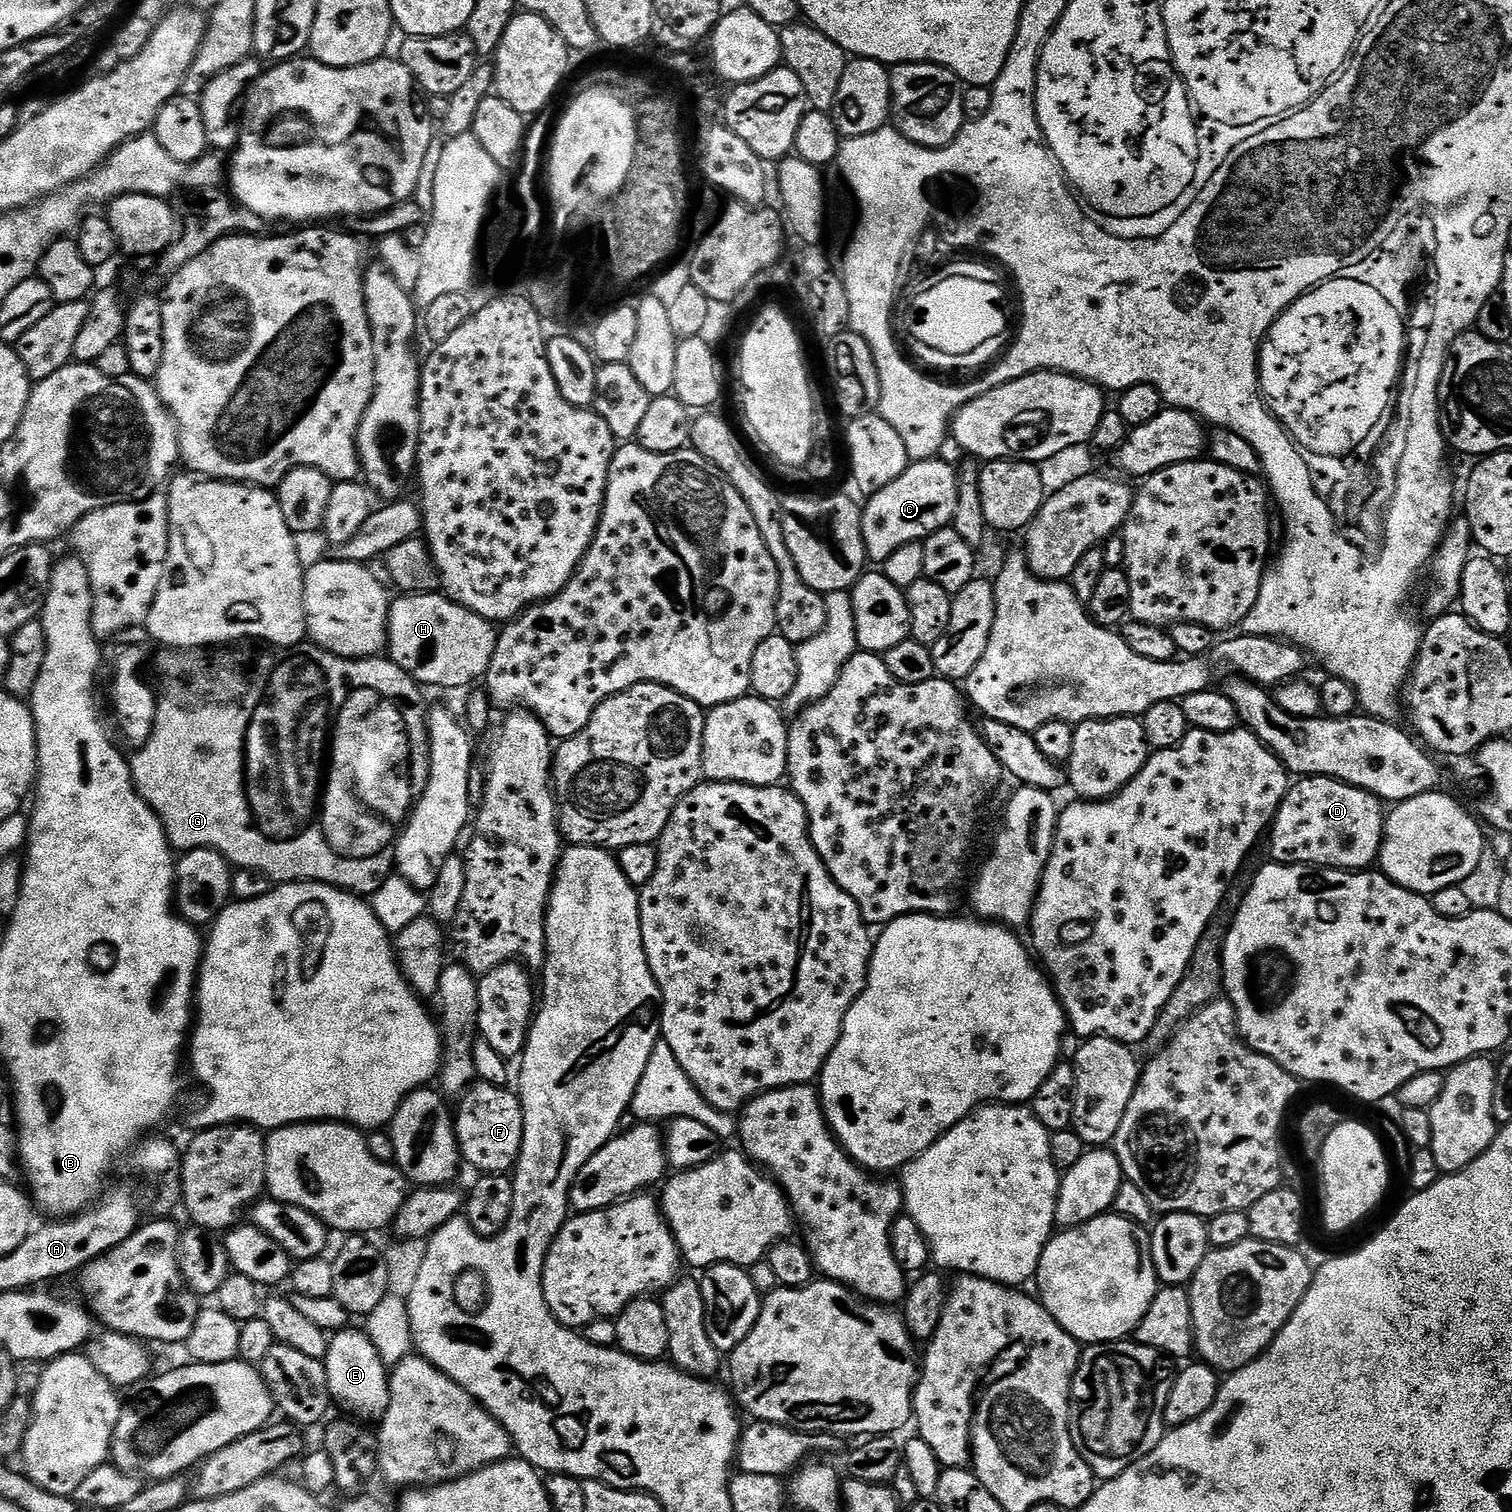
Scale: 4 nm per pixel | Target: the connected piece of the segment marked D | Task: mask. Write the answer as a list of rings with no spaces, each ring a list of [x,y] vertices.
[[[1306,776],[1297,779],[1288,789],[1284,801],[1270,825],[1271,859],[1278,864],[1310,864],[1317,868],[1368,870],[1377,863],[1380,843],[1384,840],[1385,805],[1372,792],[1332,780],[1329,776]]]

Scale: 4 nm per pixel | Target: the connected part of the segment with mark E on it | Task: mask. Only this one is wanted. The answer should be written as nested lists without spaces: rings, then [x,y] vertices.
[[[354,1328],[341,1329],[329,1339],[324,1359],[329,1399],[335,1407],[338,1406],[341,1415],[364,1424],[374,1424],[383,1419],[389,1408],[389,1373],[368,1334]]]

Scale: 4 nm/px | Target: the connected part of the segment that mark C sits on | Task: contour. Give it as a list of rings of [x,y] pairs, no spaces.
[[[944,458],[918,460],[909,463],[905,472],[890,486],[867,497],[860,513],[862,538],[868,551],[869,561],[882,562],[907,544],[918,544],[927,540],[930,534],[949,527],[958,506],[957,469],[952,468]]]

